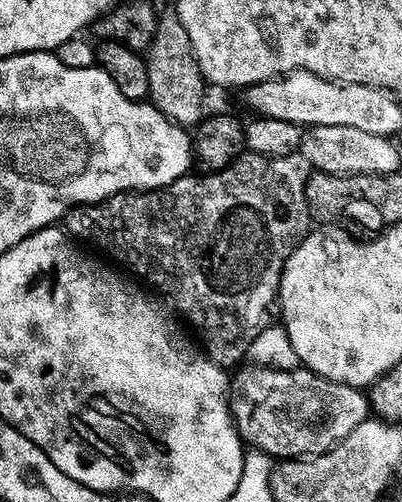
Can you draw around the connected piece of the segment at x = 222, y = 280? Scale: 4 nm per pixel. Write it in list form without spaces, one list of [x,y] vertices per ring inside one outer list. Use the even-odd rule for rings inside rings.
[[[300,151],[283,158],[242,154],[223,170],[198,175],[198,180],[182,178],[166,188],[120,192],[101,204],[72,208],[63,217],[63,227],[78,241],[86,240],[81,242],[110,252],[118,265],[126,264],[121,266],[146,285],[154,284],[158,293],[166,292],[161,294],[168,297],[172,307],[197,327],[196,335],[199,340],[201,335],[200,343],[210,360],[222,366],[240,365],[251,342],[270,323],[269,307],[277,300],[287,258],[311,231],[305,197],[310,171],[309,159]]]

